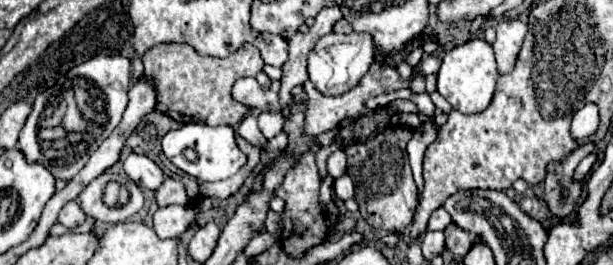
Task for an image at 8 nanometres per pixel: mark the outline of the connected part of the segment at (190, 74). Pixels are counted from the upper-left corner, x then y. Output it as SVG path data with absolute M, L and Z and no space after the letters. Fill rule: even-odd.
M158 44L142 56L146 80L152 82L156 90L154 110L168 114L180 124L202 122L208 126L236 126L248 114L248 106L236 102L230 94L232 84L242 76L256 76L264 60L260 50L252 44L242 44L228 58L200 56L192 46L186 44Z

